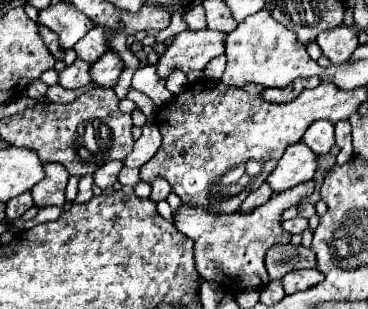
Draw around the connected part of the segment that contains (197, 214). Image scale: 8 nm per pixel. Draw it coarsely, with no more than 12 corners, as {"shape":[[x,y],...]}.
{"shape":[[315,179],[247,215],[181,205],[195,269],[233,293],[265,287],[271,245],[291,241],[281,213]]}

